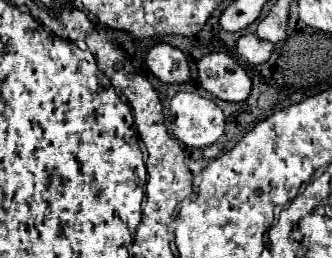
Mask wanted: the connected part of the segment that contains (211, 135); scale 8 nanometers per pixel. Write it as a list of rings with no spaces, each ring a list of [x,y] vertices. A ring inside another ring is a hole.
[[[180,91],[170,101],[170,125],[178,141],[200,149],[222,137],[224,113],[214,101]]]

